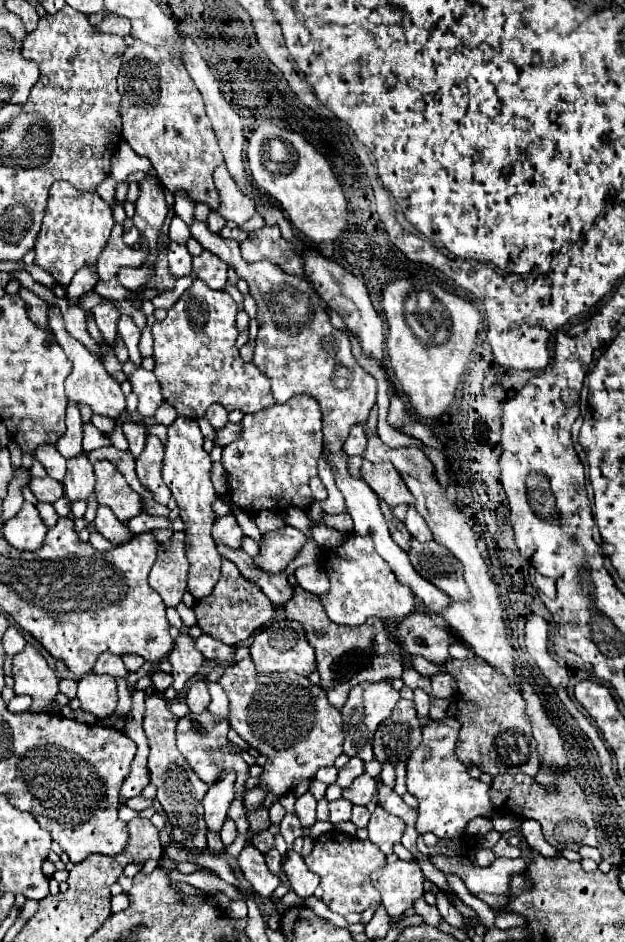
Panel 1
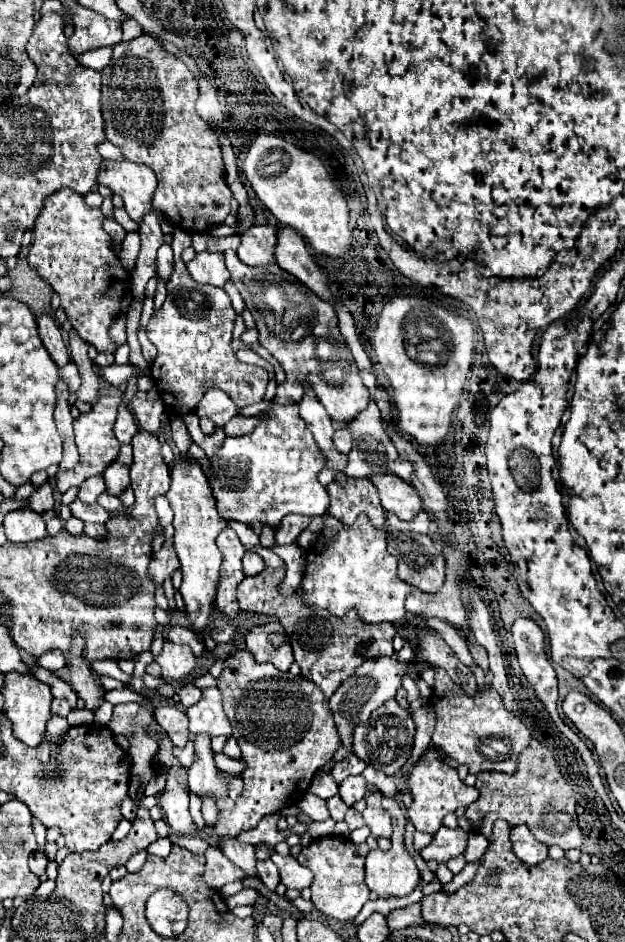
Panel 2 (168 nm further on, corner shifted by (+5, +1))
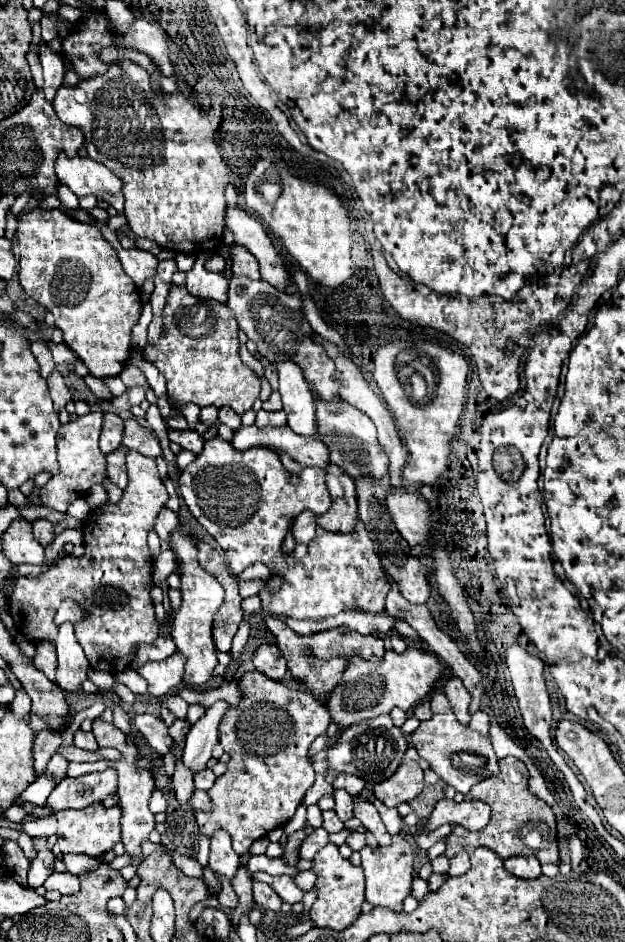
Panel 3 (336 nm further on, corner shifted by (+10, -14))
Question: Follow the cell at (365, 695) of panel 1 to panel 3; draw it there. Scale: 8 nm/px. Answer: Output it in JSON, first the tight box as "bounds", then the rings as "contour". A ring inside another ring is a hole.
{"bounds":[330,646,444,728],"contour":[[[408,646],[404,654],[396,654],[394,650],[386,650],[382,658],[364,660],[360,656],[352,656],[344,670],[344,684],[338,684],[330,696],[330,716],[336,720],[340,728],[348,728],[354,722],[364,718],[376,718],[380,714],[390,714],[392,708],[400,708],[404,712],[414,710],[428,694],[434,690],[436,682],[444,676],[444,664],[430,652],[420,650],[418,646]]]}

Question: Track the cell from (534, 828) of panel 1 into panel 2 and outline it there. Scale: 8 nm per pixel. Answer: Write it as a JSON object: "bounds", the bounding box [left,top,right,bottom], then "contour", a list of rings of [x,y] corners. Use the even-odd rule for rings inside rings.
{"bounds":[511,825,547,865],"contour":[[[517,825],[511,829],[511,843],[515,855],[527,865],[539,865],[541,861],[547,859],[547,845],[537,841],[531,829],[527,829],[527,825]]]}

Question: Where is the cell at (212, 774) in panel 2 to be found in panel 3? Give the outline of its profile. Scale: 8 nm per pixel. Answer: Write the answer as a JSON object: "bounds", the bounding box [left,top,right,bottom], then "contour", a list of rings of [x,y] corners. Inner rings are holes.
{"bounds":[182,702,226,774],"contour":[[[214,702],[210,708],[206,708],[204,716],[190,728],[182,758],[194,774],[204,770],[206,762],[212,758],[212,748],[218,744],[218,724],[222,722],[222,716],[226,716],[226,710],[226,702]]]}

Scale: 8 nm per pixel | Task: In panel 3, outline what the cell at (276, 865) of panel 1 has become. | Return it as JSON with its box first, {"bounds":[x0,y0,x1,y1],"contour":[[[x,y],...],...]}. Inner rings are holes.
{"bounds":[254,882,282,912],"contour":[[[254,882],[254,902],[258,908],[272,912],[280,912],[282,908],[282,898],[268,884],[262,882]]]}

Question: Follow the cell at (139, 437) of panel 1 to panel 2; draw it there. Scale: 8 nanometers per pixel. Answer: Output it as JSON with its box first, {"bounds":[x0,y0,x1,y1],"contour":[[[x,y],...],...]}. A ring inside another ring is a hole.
{"bounds":[115,401,139,443],"contour":[[[125,401],[119,407],[119,415],[117,415],[117,423],[115,423],[115,435],[121,443],[131,443],[131,437],[139,431],[139,427],[137,427],[131,411],[123,405],[125,405]]]}

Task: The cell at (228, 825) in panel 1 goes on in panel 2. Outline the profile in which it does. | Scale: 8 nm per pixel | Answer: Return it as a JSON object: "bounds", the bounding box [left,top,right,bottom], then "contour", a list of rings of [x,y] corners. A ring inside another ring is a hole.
{"bounds":[201,797,219,827],"contour":[[[201,797],[201,801],[203,801],[201,811],[203,811],[203,819],[205,819],[205,823],[207,823],[209,827],[215,827],[215,821],[217,821],[217,817],[219,817],[219,809],[217,809],[217,805],[215,805],[211,799],[207,799],[207,797]]]}

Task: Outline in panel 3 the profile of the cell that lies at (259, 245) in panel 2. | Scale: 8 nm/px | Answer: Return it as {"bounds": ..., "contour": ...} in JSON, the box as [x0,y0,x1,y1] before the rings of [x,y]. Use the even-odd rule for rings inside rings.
{"bounds":[230,246,260,280],"contour":[[[242,246],[230,248],[230,270],[234,276],[248,276],[250,280],[260,280],[256,258]]]}

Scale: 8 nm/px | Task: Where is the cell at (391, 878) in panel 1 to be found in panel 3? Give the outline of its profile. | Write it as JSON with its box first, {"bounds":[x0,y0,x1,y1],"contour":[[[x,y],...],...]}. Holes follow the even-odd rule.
{"bounds":[360,834,414,912],"contour":[[[398,834],[390,846],[378,846],[376,850],[364,846],[360,850],[362,856],[362,870],[366,876],[366,902],[372,906],[386,906],[390,910],[402,912],[402,900],[410,894],[412,884],[412,870],[414,870],[414,848],[408,840]]]}

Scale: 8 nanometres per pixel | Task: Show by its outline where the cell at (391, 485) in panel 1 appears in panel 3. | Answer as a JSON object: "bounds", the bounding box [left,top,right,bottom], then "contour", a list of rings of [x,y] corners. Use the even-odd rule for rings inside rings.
{"bounds":[386,492,430,548],"contour":[[[390,492],[386,504],[400,536],[411,548],[428,542],[430,506],[418,492]]]}

